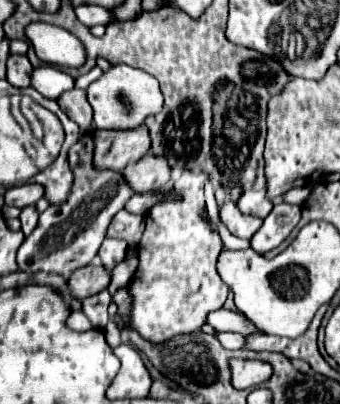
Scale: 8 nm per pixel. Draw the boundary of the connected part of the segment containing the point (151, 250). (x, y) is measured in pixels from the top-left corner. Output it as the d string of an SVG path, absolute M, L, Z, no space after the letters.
M184 170L174 182L174 192L182 198L156 204L146 216L146 230L138 244L140 266L130 282L134 298L130 326L152 344L200 330L206 324L206 316L220 310L230 292L216 270L220 238L210 232L200 216L204 208L204 172Z

